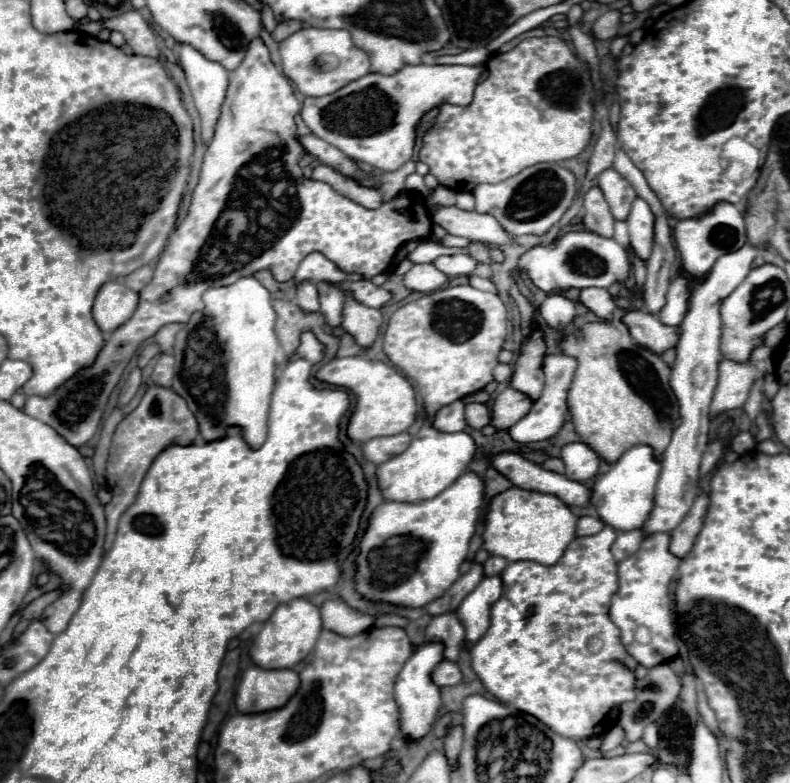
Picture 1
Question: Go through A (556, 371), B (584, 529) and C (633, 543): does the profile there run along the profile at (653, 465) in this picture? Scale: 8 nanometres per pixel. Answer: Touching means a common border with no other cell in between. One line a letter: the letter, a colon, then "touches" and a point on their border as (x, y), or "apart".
A: apart
B: touches (600, 518)
C: touches (630, 529)

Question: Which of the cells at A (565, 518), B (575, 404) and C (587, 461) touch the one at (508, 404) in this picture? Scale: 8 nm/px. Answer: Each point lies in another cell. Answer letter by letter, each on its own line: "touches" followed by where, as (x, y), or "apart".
A: apart
B: apart
C: apart

